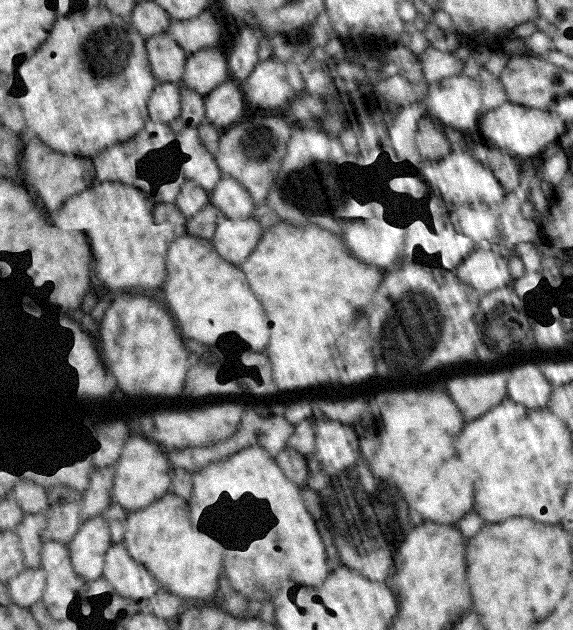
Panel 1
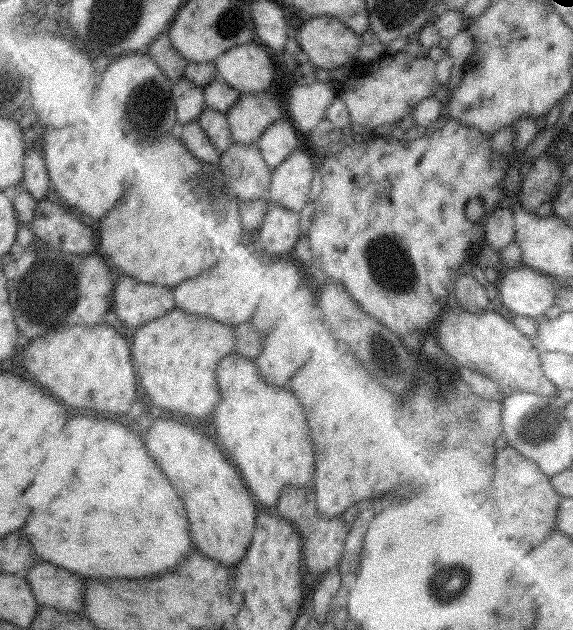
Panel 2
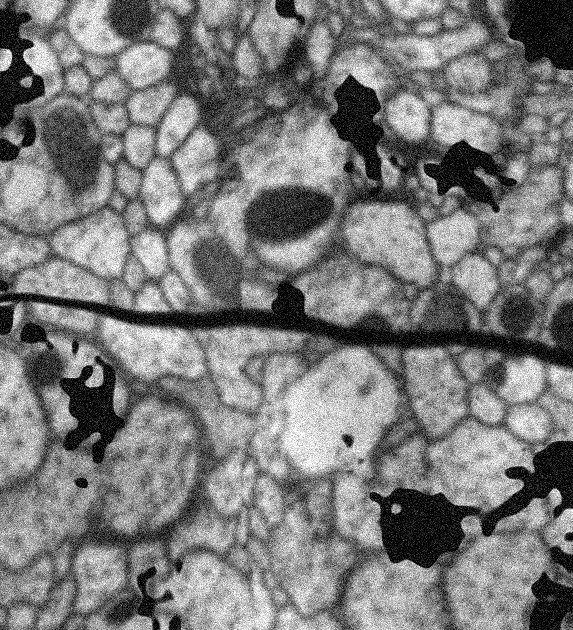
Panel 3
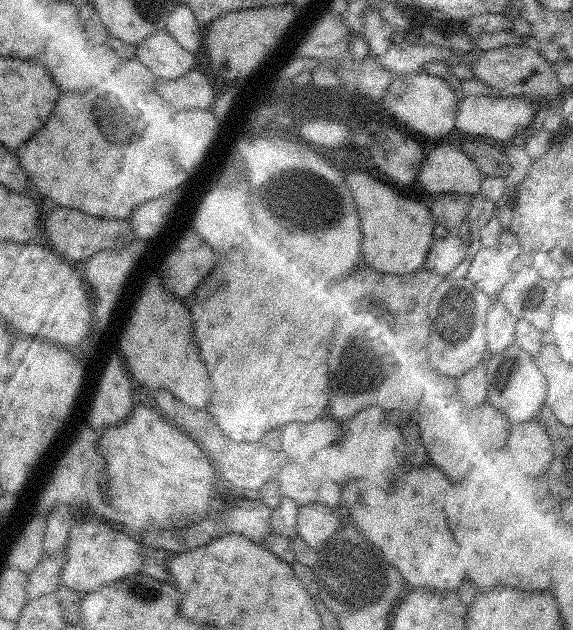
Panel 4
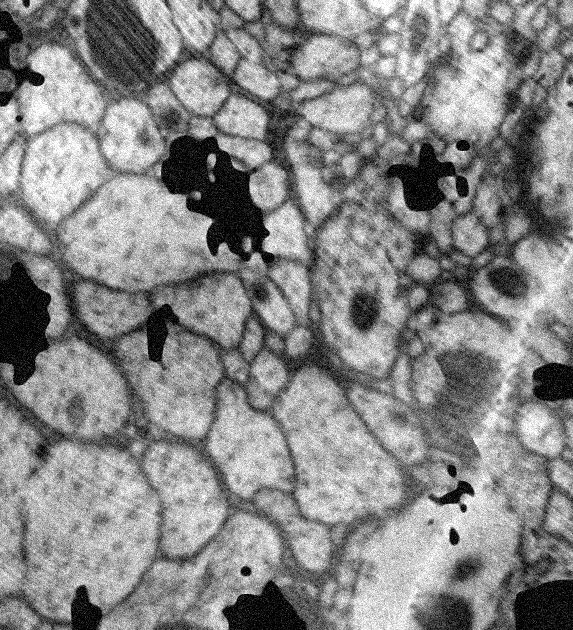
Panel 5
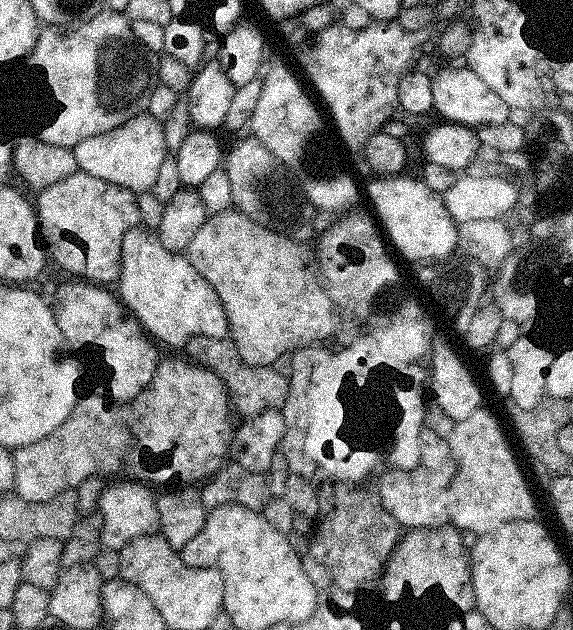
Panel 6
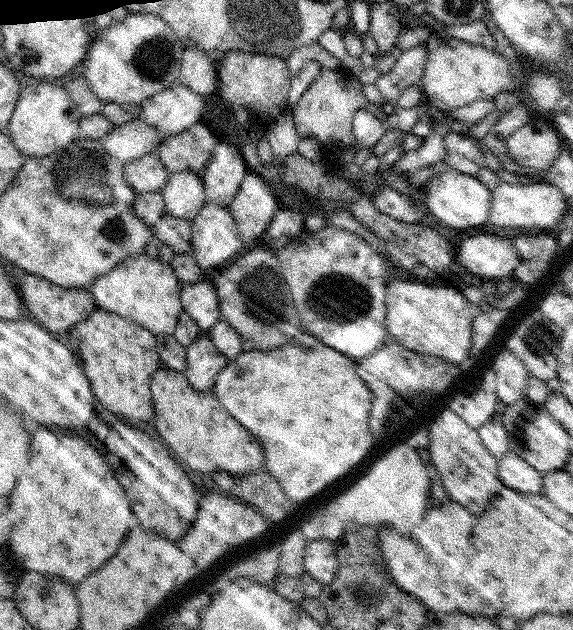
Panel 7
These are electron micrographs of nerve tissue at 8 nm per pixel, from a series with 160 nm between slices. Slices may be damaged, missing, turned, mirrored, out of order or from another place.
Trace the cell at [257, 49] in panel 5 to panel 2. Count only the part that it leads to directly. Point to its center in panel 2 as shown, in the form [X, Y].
[271, 22]

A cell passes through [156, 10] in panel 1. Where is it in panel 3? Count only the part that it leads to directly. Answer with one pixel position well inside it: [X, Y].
[112, 90]

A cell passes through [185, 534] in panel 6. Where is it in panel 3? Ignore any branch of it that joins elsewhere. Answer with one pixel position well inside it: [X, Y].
[149, 559]

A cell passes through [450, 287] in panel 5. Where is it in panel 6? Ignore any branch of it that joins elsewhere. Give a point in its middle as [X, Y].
[387, 153]

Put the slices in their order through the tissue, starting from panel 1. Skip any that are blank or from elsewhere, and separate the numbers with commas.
1, 4, 7, 3, 6, 2, 5

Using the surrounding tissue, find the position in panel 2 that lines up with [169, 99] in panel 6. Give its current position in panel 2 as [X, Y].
[235, 221]

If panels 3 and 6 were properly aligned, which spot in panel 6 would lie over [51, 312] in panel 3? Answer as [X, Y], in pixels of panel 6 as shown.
[65, 252]

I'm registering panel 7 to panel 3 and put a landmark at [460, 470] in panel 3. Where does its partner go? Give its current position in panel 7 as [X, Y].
[523, 552]

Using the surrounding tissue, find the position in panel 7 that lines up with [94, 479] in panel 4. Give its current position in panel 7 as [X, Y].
[170, 580]

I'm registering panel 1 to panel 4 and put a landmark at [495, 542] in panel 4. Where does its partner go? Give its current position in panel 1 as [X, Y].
[519, 483]

